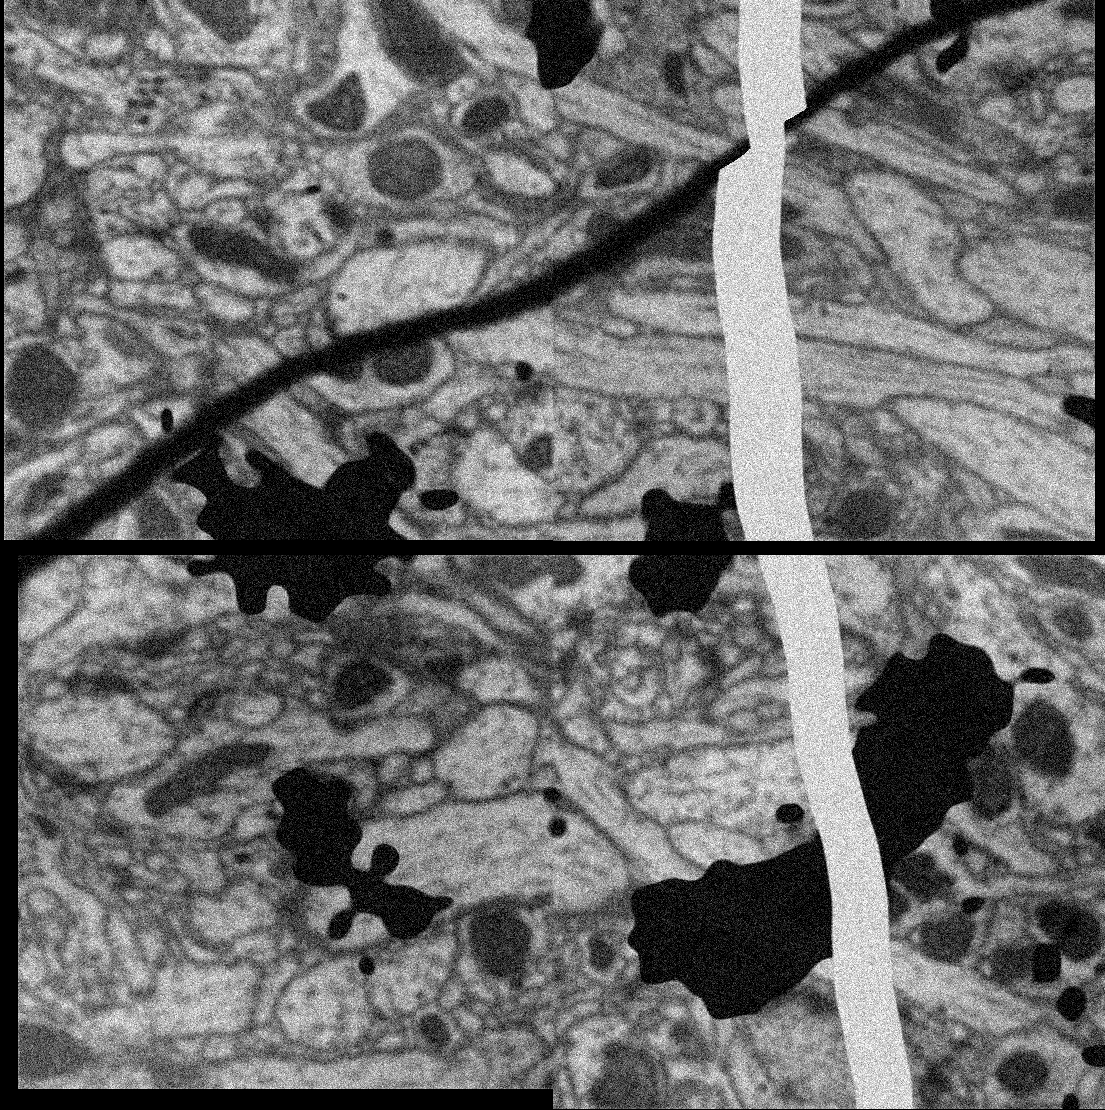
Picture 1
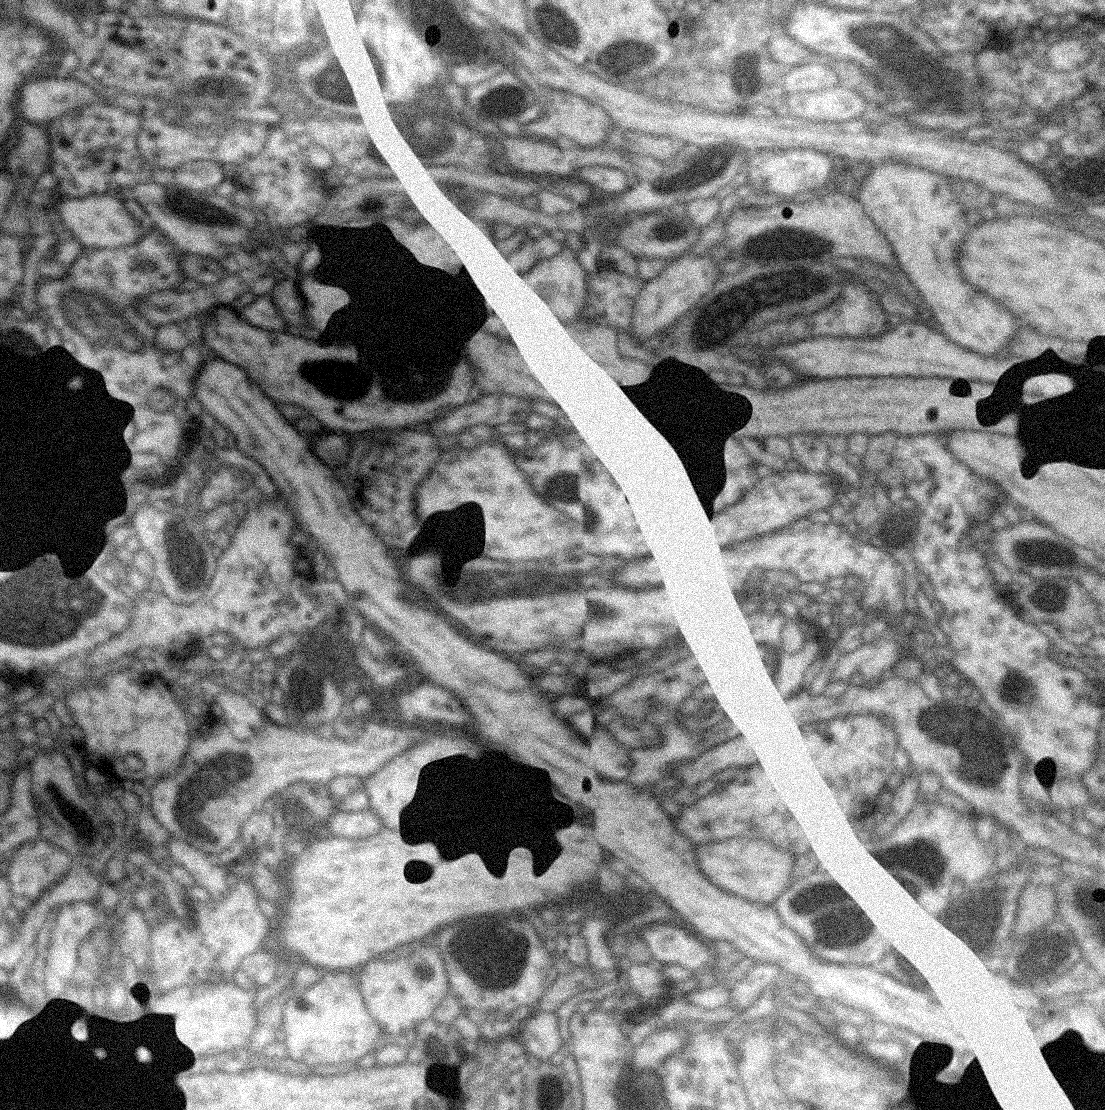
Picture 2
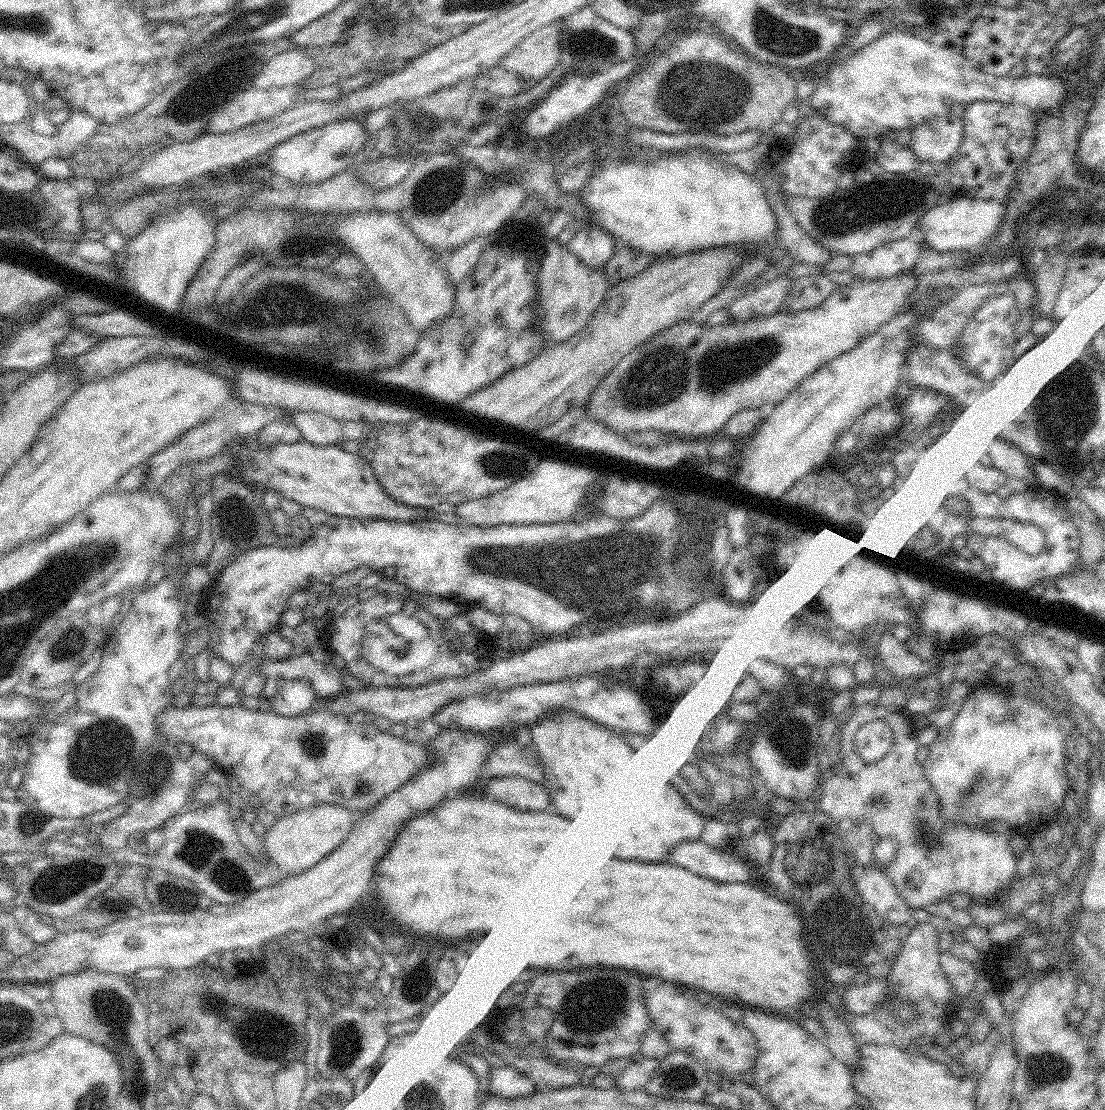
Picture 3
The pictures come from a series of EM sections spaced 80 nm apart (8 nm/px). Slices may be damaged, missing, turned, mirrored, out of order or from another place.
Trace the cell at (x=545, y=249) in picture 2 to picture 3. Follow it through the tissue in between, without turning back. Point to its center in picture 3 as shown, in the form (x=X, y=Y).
(x=592, y=243)

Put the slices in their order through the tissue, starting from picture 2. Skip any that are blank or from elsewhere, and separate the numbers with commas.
2, 1, 3

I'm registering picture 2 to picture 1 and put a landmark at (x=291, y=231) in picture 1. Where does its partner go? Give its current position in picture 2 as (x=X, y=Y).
(x=270, y=197)

